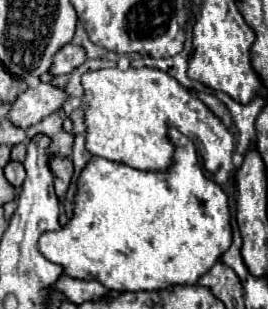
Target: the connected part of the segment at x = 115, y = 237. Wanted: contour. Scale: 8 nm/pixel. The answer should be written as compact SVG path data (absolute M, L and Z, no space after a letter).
M169 127L167 137L173 143L175 151L173 151L173 163L165 171L139 171L139 169L133 169L125 163L115 163L115 161L107 161L101 157L91 157L77 179L77 193L73 199L73 217L59 231L49 231L49 233L43 233L39 237L39 251L43 253L43 257L55 265L61 265L69 277L83 279L83 281L99 281L101 285L105 285L111 291L151 291L149 287L155 285L153 271L149 269L149 263L135 263L135 259L161 259L161 289L167 289L169 285L195 285L201 277L201 271L211 269L215 265L215 261L229 249L229 243L231 243L229 205L227 205L227 195L221 189L221 185L217 185L213 179L209 179L205 175L205 171L197 159L195 145L185 135L181 135L175 127Z

